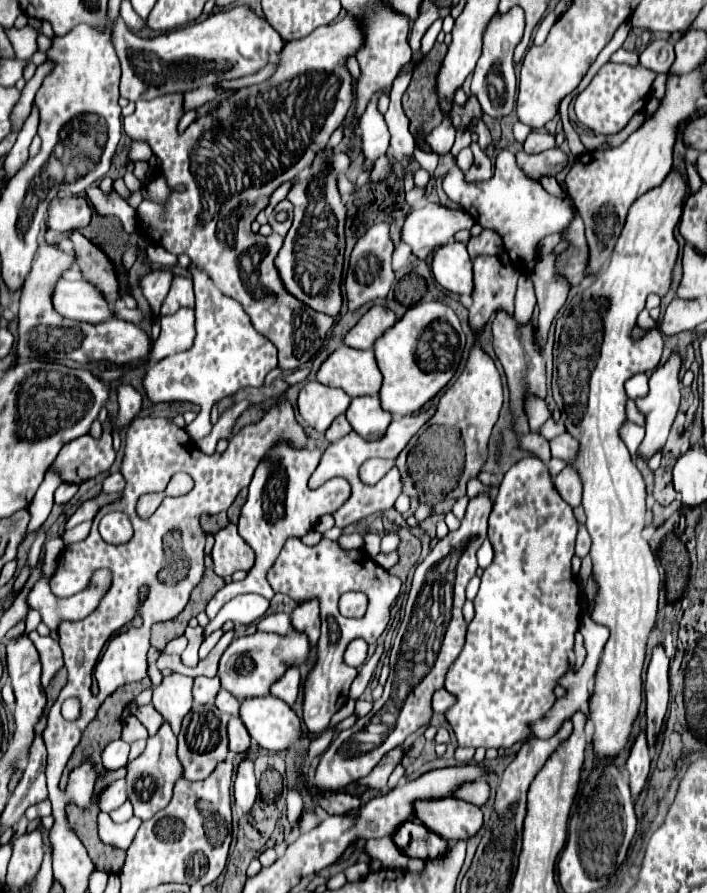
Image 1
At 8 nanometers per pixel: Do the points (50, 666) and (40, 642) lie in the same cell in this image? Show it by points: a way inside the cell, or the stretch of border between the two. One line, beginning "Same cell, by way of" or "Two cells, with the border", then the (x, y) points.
Same cell, by way of (46, 654)

